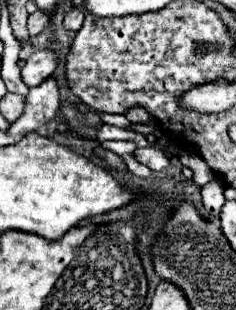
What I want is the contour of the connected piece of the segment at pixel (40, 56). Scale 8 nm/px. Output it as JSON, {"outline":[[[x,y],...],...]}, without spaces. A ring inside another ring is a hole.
{"outline":[[[40,49],[30,55],[22,69],[22,79],[28,83],[28,87],[40,85],[46,77],[50,77],[58,67],[58,51],[54,49]]]}

